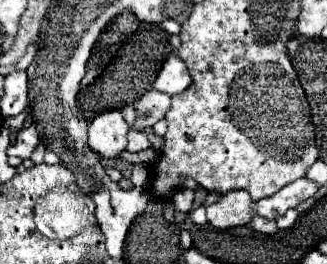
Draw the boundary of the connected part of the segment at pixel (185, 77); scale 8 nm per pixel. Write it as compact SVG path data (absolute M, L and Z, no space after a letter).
M174 53L164 61L156 81L154 81L154 89L168 93L168 95L178 95L182 93L186 87L190 85L190 75L186 65L182 63L182 59L178 59Z

